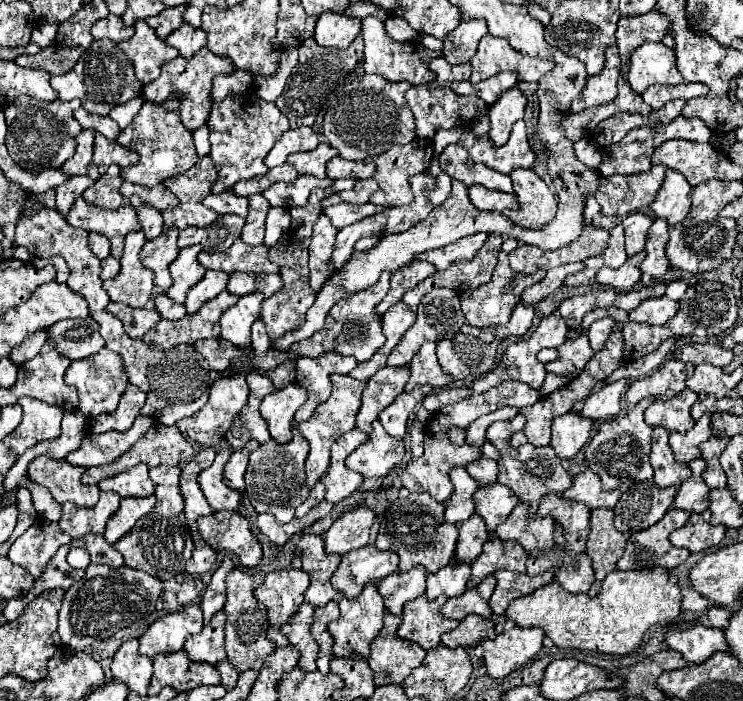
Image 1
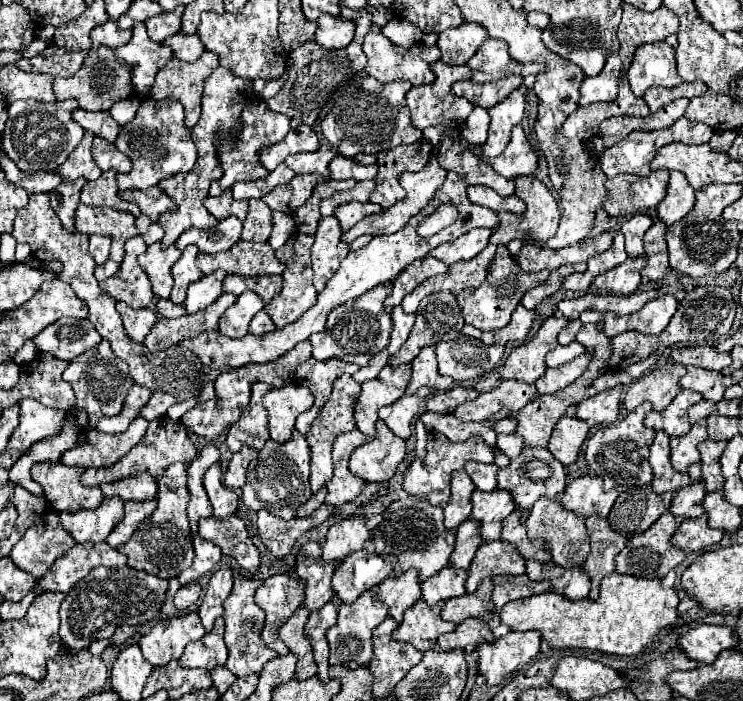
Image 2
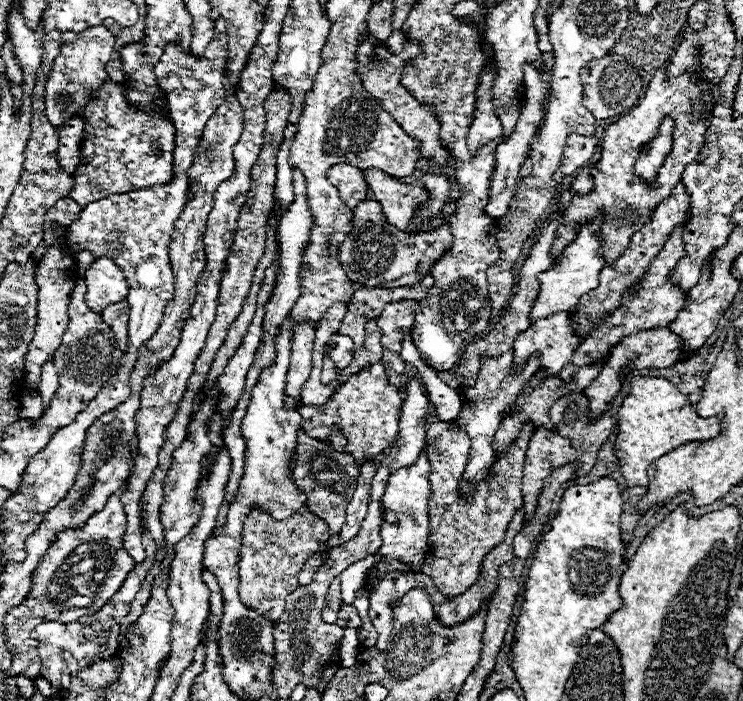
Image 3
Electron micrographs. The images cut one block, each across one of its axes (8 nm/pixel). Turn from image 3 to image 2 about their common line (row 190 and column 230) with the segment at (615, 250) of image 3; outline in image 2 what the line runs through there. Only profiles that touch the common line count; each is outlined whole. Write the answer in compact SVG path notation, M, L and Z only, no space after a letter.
M234 572L232 594L224 600L224 620L226 620L224 642L228 644L226 668L238 678L248 676L252 672L260 672L268 660L278 656L274 650L268 650L268 646L264 646L264 642L260 638L260 630L264 628L264 610L260 610L260 606L254 602L254 592L260 584L262 584L262 580L246 578L244 574Z

